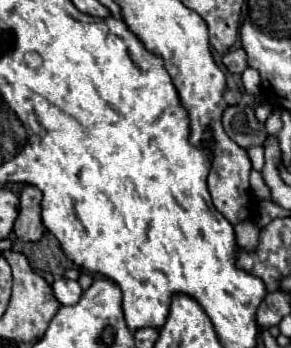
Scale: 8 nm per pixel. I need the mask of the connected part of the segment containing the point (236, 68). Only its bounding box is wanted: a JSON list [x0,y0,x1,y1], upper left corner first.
[223,48,247,74]

